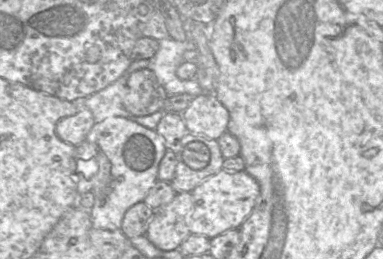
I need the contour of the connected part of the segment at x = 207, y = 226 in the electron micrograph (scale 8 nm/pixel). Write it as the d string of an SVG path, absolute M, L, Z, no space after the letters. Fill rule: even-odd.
M221 169L190 193L193 198L193 210L188 216L189 230L193 235L212 239L229 230L241 227L256 204L260 187L257 181L244 170L228 172Z

